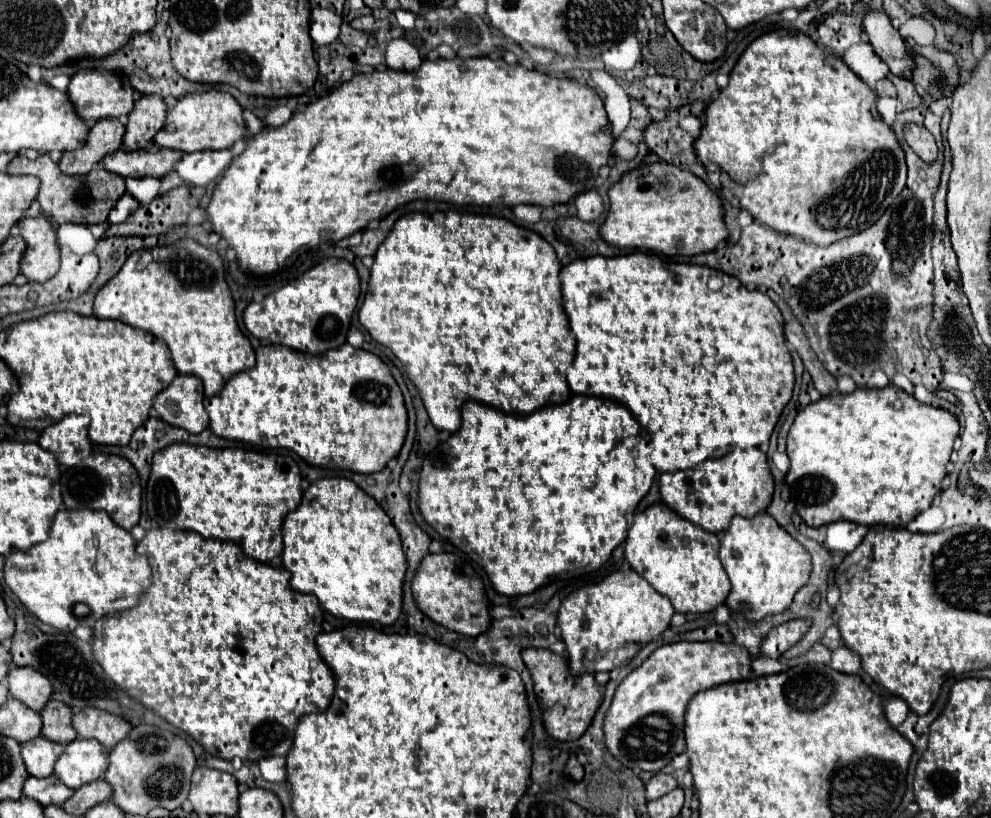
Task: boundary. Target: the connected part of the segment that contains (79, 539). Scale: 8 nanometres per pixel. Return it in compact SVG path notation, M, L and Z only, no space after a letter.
M101 510L57 512L49 538L25 552L13 552L5 560L5 582L11 592L23 602L23 606L35 614L43 624L49 624L63 632L73 632L77 626L93 626L101 616L109 612L121 612L133 608L145 588L151 584L151 568L145 556L137 556L135 540L131 534L113 524L113 520Z

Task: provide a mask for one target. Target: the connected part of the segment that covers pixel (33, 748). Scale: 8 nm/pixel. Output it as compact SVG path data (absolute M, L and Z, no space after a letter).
M37 736L35 740L21 744L21 756L23 756L29 776L35 776L35 778L51 776L53 764L55 764L57 756L61 754L61 748L65 748L65 746L53 744L49 740L45 740L43 736Z

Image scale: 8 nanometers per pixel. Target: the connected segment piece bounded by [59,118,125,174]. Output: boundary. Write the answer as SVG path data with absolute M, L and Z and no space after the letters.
M105 118L97 120L97 124L89 130L87 142L79 150L65 152L59 160L59 168L65 174L87 174L105 154L121 148L125 126L121 120Z

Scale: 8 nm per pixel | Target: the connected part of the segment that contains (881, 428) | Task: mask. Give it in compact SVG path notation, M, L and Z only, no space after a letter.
M889 384L887 388L881 388L881 390L879 388L857 388L851 394L823 396L821 400L805 406L797 414L797 418L795 418L795 422L793 422L791 430L789 430L789 436L787 436L787 456L791 460L791 466L789 466L789 472L785 476L785 484L789 486L789 492L791 492L789 500L795 504L797 514L811 528L819 528L819 526L825 526L825 524L831 524L831 522L837 522L837 520L849 520L849 522L855 522L855 524L861 524L861 526L889 524L889 526L903 528L919 512L927 510L931 506L935 494L941 490L941 480L947 474L947 462L949 462L949 456L953 452L953 442L955 442L957 434L959 434L959 422L957 422L957 418L953 414L949 414L943 408L919 404L913 396L905 394L901 388L897 388L893 384Z

